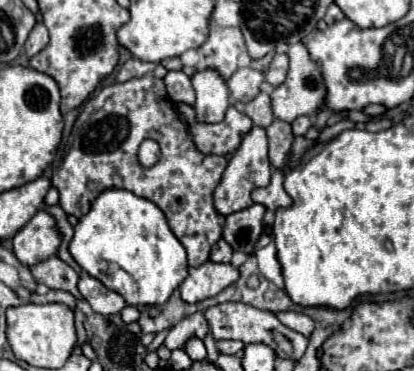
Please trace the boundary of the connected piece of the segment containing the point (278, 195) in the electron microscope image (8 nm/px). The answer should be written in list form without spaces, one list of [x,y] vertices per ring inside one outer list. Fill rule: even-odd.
[[[274,168],[274,170],[272,170],[270,184],[264,186],[264,188],[252,190],[252,200],[258,202],[258,204],[264,204],[270,214],[272,214],[274,210],[282,208],[282,206],[290,206],[290,204],[292,204],[292,198],[286,194],[282,182],[284,182],[284,170]]]

